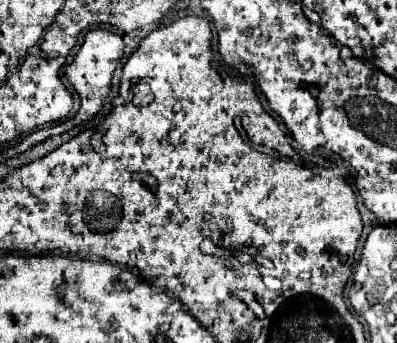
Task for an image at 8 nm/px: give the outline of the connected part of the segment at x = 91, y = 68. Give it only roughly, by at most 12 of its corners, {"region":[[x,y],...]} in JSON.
{"region":[[93,29],[67,65],[81,97],[77,123],[97,117],[123,39]]}

